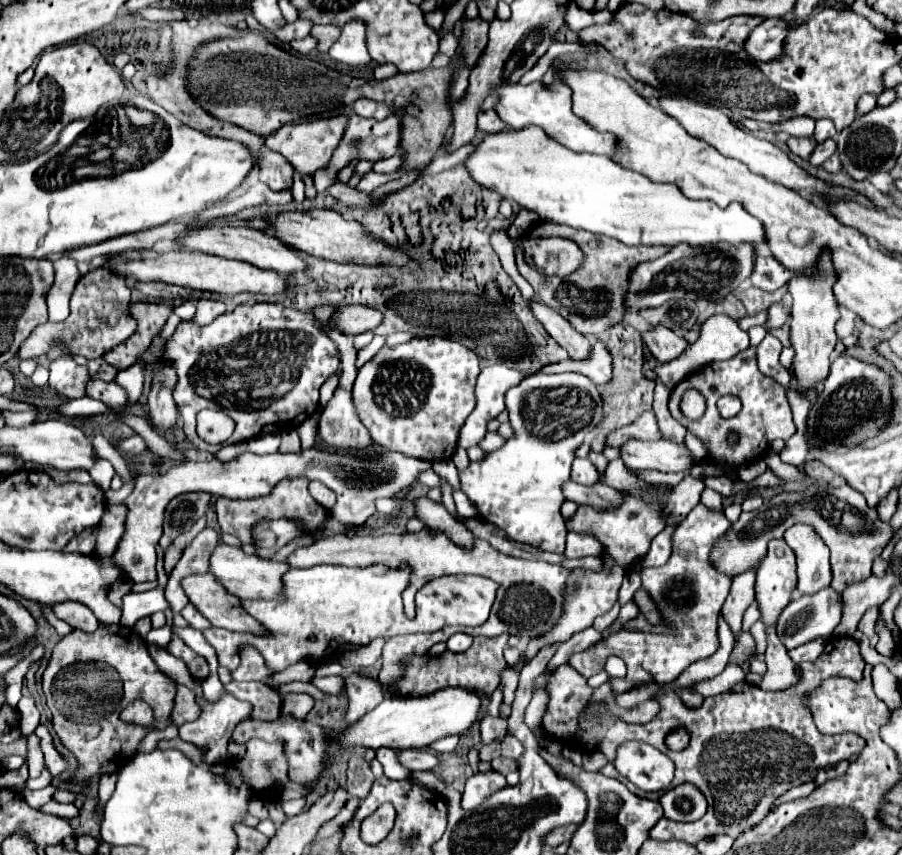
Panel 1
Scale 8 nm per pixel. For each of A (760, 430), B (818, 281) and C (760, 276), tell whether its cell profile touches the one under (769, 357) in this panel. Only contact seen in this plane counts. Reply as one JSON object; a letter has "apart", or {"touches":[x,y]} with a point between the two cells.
{"A":{"touches":[765,373]},"B":{"touches":[792,374]},"C":"apart"}

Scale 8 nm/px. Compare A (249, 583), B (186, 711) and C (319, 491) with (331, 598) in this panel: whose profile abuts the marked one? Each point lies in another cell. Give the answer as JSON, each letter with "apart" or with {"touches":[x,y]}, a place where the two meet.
{"A":{"touches":[269,598]},"B":"apart","C":"apart"}

